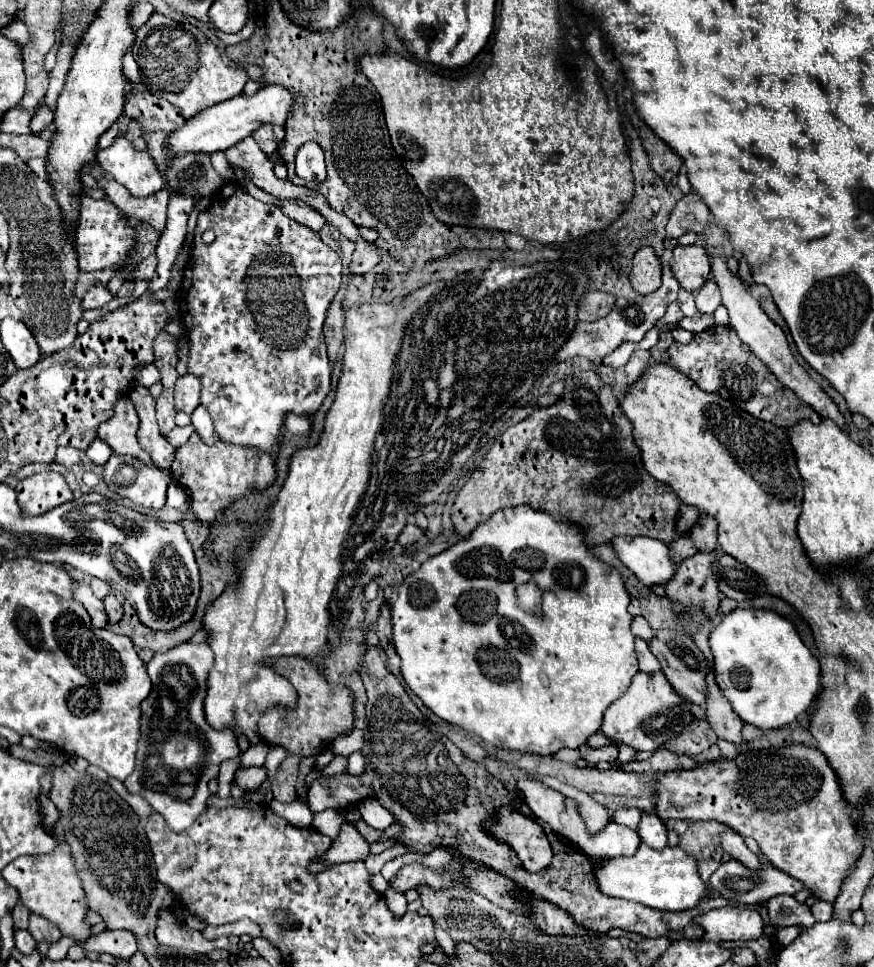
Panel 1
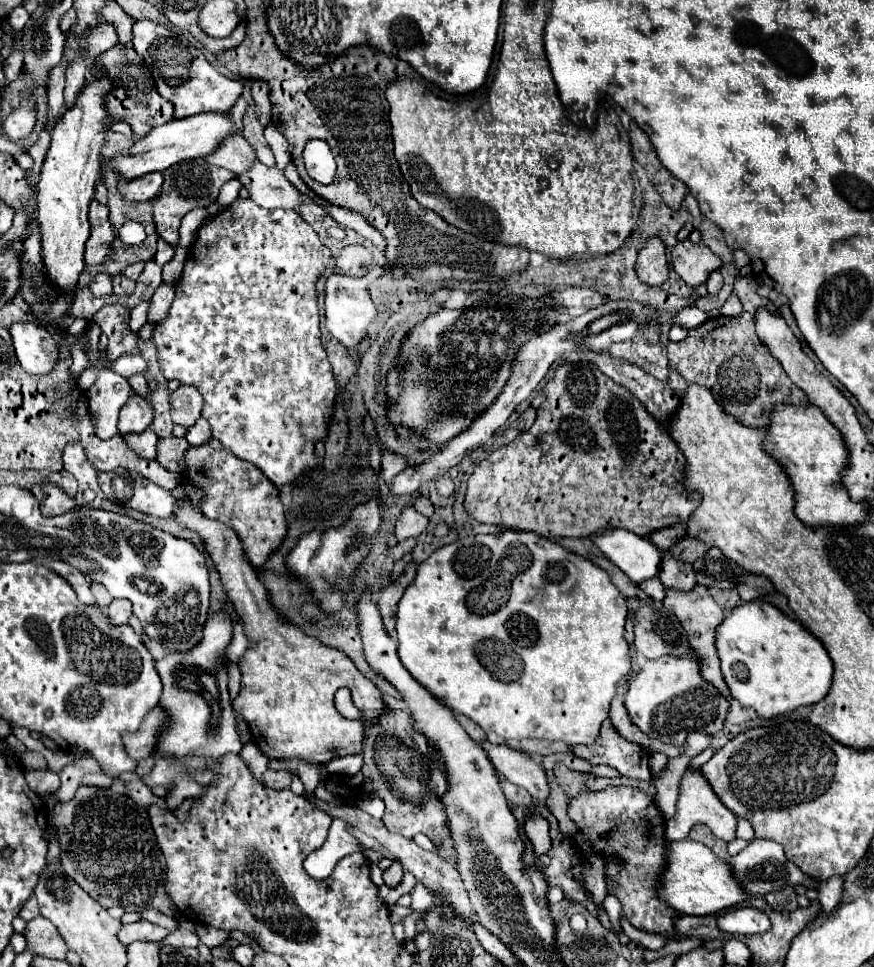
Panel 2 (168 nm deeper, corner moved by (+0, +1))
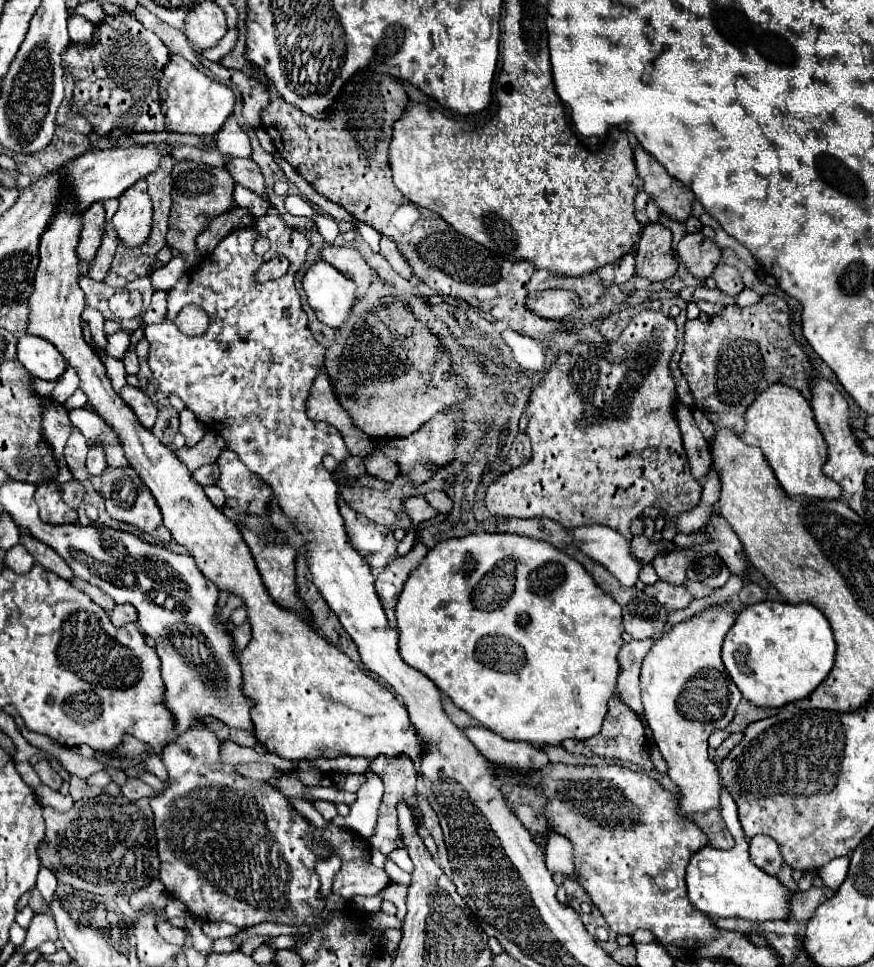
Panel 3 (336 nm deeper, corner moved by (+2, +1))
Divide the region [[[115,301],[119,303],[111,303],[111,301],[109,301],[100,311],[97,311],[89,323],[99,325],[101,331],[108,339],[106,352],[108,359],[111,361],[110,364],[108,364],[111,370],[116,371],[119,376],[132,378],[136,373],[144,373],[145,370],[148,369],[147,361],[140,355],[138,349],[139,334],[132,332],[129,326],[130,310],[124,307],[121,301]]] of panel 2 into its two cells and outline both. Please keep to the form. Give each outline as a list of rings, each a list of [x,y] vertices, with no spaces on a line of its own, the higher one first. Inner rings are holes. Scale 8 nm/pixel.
[[[109,301],[100,311],[97,311],[92,321],[89,322],[90,324],[96,323],[99,325],[101,331],[108,339],[106,352],[110,361],[116,360],[125,354],[140,354],[138,349],[138,342],[140,340],[139,334],[137,332],[132,332],[129,326],[130,310],[124,307],[121,301],[115,301],[119,303],[111,303],[111,301]]]
[[[125,354],[112,360],[108,366],[125,378],[132,378],[136,373],[144,373],[148,369],[146,359],[140,354]]]

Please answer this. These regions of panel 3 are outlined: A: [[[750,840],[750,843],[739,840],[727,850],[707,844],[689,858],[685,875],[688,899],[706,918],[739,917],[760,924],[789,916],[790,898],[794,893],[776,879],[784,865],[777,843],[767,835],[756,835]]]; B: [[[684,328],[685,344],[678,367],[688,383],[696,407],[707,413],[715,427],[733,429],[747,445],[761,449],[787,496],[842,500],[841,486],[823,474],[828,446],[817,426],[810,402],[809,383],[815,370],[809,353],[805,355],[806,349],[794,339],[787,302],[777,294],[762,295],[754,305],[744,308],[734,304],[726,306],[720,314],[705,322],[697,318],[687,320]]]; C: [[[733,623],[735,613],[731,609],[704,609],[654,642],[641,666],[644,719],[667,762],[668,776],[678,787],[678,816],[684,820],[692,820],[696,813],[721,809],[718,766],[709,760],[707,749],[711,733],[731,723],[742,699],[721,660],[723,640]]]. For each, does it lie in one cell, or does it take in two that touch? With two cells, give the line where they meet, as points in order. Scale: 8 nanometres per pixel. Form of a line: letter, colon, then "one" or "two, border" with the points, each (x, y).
A: two, border (748, 843), (747, 852), (749, 859), (762, 871), (775, 877)
B: two, border (809, 400), (796, 389), (781, 382), (771, 384), (746, 409), (742, 435)
C: one

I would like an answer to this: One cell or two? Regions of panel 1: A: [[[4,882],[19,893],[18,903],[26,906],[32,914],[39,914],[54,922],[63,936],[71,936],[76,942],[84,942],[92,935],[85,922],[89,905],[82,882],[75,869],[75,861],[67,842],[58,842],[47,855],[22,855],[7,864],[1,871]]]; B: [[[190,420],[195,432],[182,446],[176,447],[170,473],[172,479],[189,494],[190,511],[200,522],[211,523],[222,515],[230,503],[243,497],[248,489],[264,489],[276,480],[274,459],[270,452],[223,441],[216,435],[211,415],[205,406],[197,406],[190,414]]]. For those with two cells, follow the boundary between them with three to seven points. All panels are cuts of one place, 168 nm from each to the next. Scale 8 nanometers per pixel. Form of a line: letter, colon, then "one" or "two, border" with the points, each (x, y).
A: one
B: two, border (196, 431), (207, 444), (212, 443), (217, 436)

